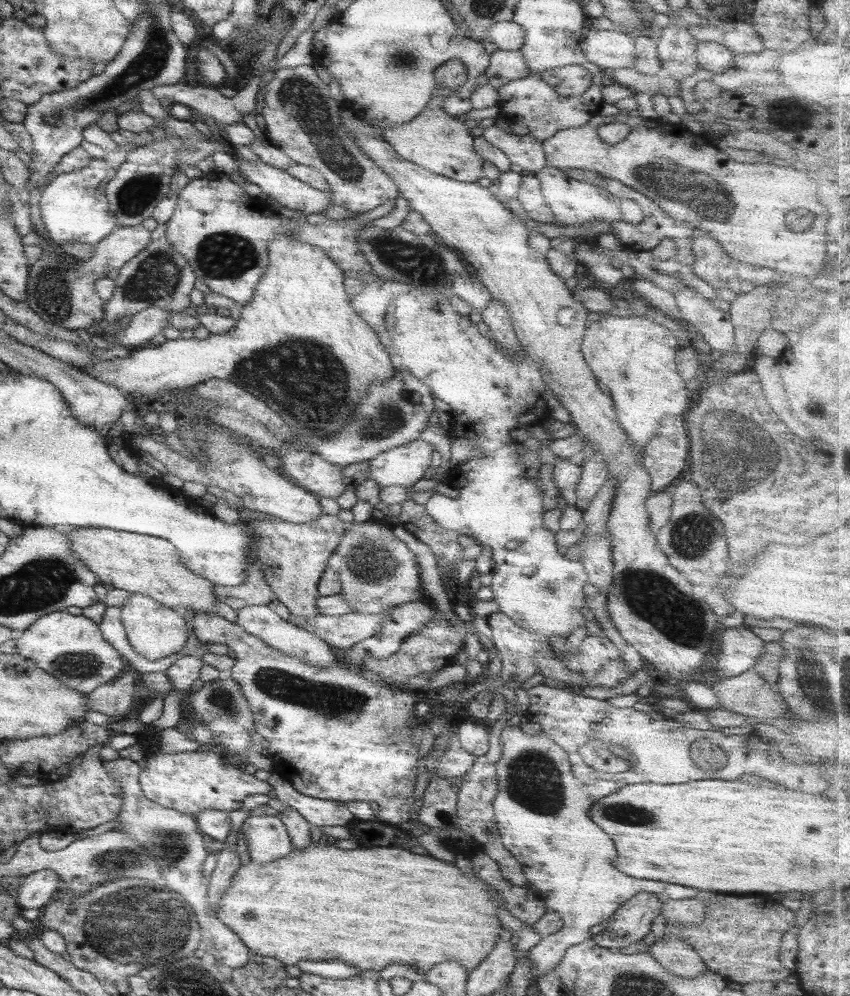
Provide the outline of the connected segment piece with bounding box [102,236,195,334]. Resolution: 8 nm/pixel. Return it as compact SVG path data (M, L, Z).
M166 236L150 240L141 252L138 252L118 270L112 295L102 306L102 320L110 328L106 334L119 331L117 322L123 316L133 315L148 306L158 306L169 312L183 312L191 304L188 294L193 290L194 272L185 259L172 250Z

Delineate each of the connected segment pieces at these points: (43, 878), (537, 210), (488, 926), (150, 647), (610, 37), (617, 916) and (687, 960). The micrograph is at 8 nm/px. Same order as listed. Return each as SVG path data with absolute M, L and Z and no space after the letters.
M41 869L24 876L18 886L15 901L19 908L36 908L51 901L51 894L58 889L59 877L49 869Z
M531 174L522 176L516 200L526 212L526 220L557 226L553 221L553 213L543 200L539 181Z
M309 844L303 850L292 850L287 856L282 856L267 864L255 864L249 861L241 866L231 886L225 890L217 918L235 932L241 942L259 956L266 956L278 960L284 965L295 964L299 960L339 960L349 964L357 970L383 970L387 964L403 964L413 966L419 972L427 972L431 966L443 962L443 960L455 960L457 964L463 964L463 968L469 971L477 966L488 954L499 940L502 931L497 919L497 908L500 902L495 900L493 893L488 892L488 886L479 880L471 871L460 871L454 864L439 862L435 858L420 856L409 853L403 848L359 848L359 850L339 850L335 846L323 846L323 844Z
M129 593L125 604L120 608L120 620L123 624L129 646L141 657L154 661L178 652L190 634L190 628L177 610L165 608L147 598Z
M591 29L580 37L579 48L585 58L602 71L629 68L634 63L633 37L611 30Z
M648 892L635 893L613 912L603 932L591 935L591 939L600 947L615 950L641 941L649 931L651 920L660 914L661 909L660 896Z
M662 937L649 945L647 952L667 972L681 978L693 978L706 968L699 955L681 939Z

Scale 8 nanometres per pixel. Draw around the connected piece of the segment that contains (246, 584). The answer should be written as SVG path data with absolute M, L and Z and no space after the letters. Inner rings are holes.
M251 562L243 572L243 583L235 587L213 586L215 599L235 610L245 606L262 606L273 601L271 588L265 584L259 564Z

